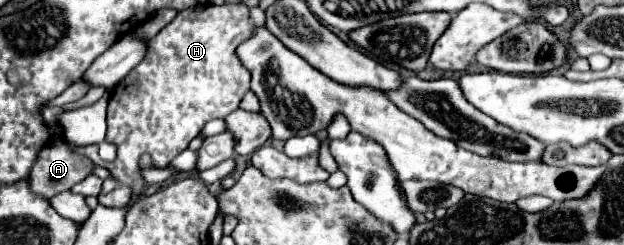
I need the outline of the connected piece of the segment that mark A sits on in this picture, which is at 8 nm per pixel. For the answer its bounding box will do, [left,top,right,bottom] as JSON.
[30,138,94,200]

